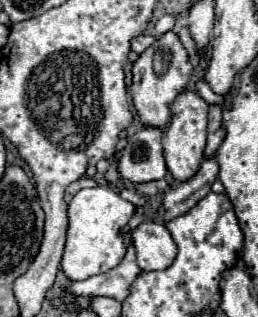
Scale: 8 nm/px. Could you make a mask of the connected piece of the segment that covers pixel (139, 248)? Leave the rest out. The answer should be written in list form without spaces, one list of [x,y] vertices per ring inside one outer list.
[[[141,223],[133,233],[133,245],[143,271],[167,269],[177,257],[177,243],[163,223]]]

